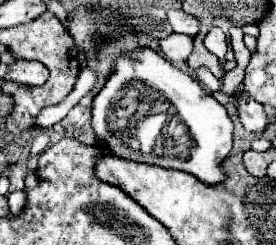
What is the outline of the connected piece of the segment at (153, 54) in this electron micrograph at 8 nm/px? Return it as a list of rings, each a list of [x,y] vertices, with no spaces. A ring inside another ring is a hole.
[[[139,49],[133,51],[131,57],[121,57],[115,61],[115,73],[107,79],[105,87],[93,101],[93,129],[97,133],[97,141],[123,159],[151,163],[167,169],[179,169],[195,175],[207,185],[219,185],[225,181],[221,163],[231,151],[233,135],[233,123],[225,107],[209,93],[205,93],[205,89],[197,81],[193,81],[187,73],[175,69],[153,49]],[[135,77],[141,83],[147,83],[147,87],[155,87],[155,91],[159,91],[169,101],[171,113],[175,113],[177,127],[183,127],[183,135],[163,139],[161,147],[155,147],[155,155],[151,155],[151,151],[139,151],[139,147],[127,147],[127,143],[123,143],[123,139],[115,139],[115,135],[111,135],[111,127],[107,127],[107,111],[111,111],[111,103],[115,103],[119,95],[123,95],[123,87],[127,87],[127,83],[131,83],[131,79]]]

